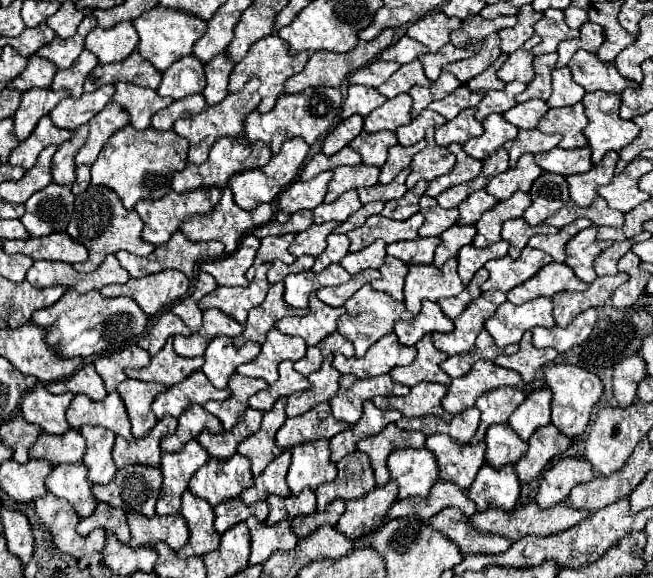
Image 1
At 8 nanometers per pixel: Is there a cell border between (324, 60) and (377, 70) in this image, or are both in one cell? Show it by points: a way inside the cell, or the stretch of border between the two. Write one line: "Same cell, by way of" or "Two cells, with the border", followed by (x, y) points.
Two cells, with the border (347, 78), (350, 73), (360, 70), (363, 66), (370, 63), (372, 59), (378, 59)

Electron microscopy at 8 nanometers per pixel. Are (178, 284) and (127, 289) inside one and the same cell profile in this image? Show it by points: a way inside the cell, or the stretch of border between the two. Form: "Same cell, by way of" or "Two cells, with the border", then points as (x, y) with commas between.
Same cell, by way of (152, 287)

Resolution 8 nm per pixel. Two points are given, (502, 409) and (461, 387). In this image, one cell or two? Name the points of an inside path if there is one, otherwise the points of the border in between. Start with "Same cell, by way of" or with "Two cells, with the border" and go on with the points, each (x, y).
Two cells, with the border (475, 406), (477, 398), (481, 396), (481, 394), (485, 394), (485, 392), (490, 392), (491, 390), (502, 387), (519, 387), (523, 389)

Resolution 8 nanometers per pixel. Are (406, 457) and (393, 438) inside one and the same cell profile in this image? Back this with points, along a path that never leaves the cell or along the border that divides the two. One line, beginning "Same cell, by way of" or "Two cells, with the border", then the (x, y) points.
Two cells, with the border (390, 479), (387, 458), (393, 450), (398, 450), (399, 448), (417, 448), (418, 450), (419, 448), (425, 448)

